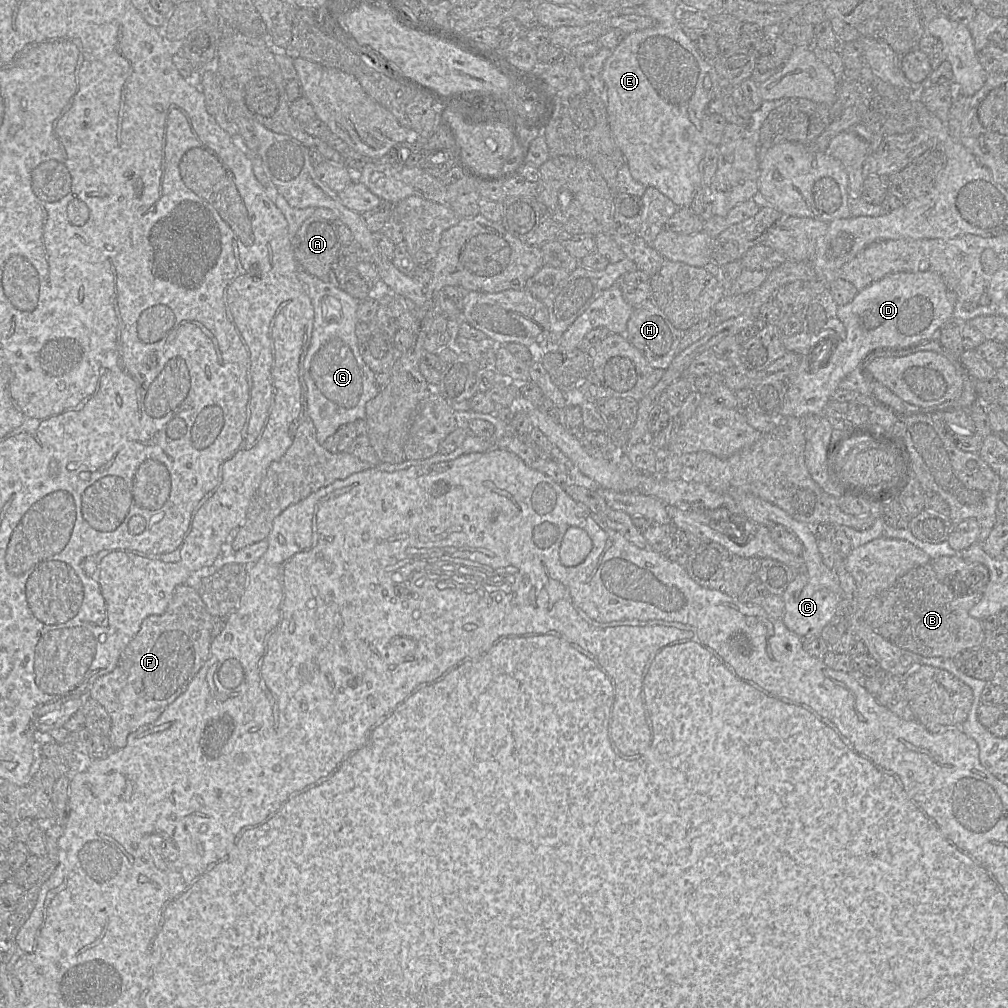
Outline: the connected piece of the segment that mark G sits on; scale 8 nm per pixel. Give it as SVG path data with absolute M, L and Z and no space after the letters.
M297 262L297 276L305 288L314 309L314 324L311 343L304 360L304 379L307 386L307 415L313 421L318 442L323 445L341 425L365 419L365 407L379 392L375 373L364 362L355 334L359 300L344 289L334 286L329 280L322 280L303 268Z

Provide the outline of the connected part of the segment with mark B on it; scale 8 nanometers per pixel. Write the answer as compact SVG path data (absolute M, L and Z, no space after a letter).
M929 563L910 570L874 597L863 619L876 633L899 648L923 657L954 659L964 650L984 647L982 621L969 614L982 594L982 591L967 595L954 592L937 578Z

